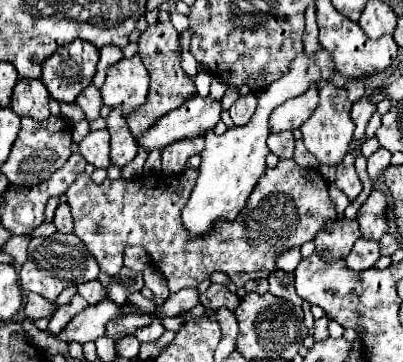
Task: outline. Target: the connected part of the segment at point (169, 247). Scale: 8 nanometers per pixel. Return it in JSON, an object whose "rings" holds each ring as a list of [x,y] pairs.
{"rings":[[[293,159],[280,160],[274,168],[267,167],[264,177],[254,187],[252,195],[246,201],[246,207],[238,213],[234,221],[216,221],[210,233],[192,237],[190,231],[182,225],[180,211],[188,203],[188,197],[194,189],[200,169],[186,169],[178,175],[142,175],[136,179],[106,179],[102,185],[96,185],[86,173],[80,173],[76,181],[68,187],[66,197],[74,215],[74,233],[84,241],[90,253],[96,257],[100,269],[110,277],[124,265],[124,247],[140,245],[146,249],[154,267],[160,269],[168,281],[170,293],[176,293],[184,287],[196,287],[214,271],[226,273],[236,287],[244,287],[250,279],[266,279],[276,269],[276,259],[280,253],[294,245],[310,241],[326,219],[336,217],[336,207],[328,197],[328,185],[324,177],[314,169],[304,169]]]}

